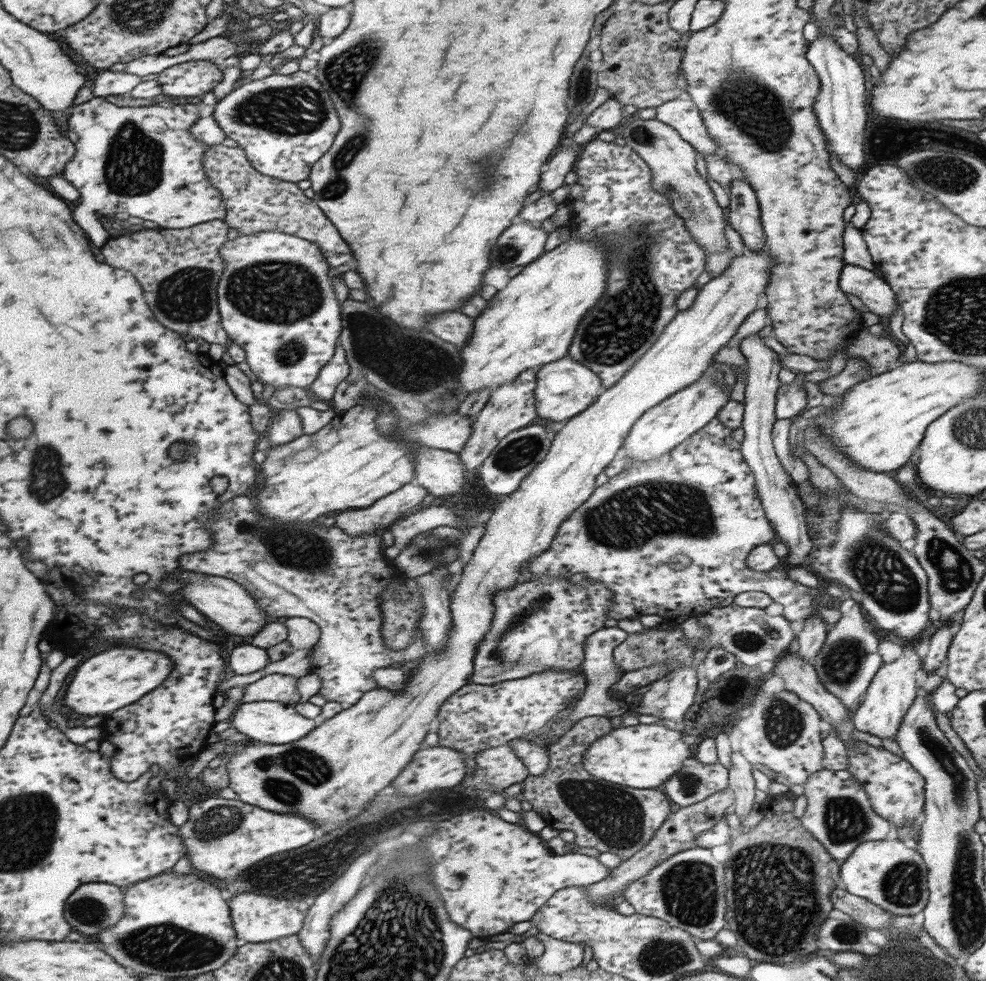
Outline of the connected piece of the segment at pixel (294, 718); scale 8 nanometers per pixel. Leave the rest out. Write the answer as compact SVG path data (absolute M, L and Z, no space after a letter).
M261 699L255 702L239 702L232 712L230 726L237 732L244 734L251 743L259 744L287 744L303 738L315 727L314 719L307 719L299 715L292 704Z

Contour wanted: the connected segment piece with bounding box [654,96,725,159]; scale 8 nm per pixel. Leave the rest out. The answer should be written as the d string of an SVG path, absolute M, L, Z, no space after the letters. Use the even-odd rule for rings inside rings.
M682 96L656 106L654 118L676 130L701 156L719 156L725 159L725 153L707 134L699 111L690 98Z

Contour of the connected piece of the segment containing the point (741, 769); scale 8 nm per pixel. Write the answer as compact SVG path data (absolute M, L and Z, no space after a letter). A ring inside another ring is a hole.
M731 752L730 761L728 787L733 791L734 813L738 816L739 821L742 821L754 803L755 788L751 772L753 767L739 752Z

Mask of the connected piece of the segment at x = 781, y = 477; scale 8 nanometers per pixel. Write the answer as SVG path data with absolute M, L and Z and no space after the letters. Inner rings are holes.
M756 331L741 340L738 346L739 352L741 352L746 359L746 364L744 365L746 369L746 381L744 383L743 414L740 425L743 429L743 440L740 442L740 453L745 464L747 464L753 473L754 490L757 496L759 496L759 503L761 503L761 509L763 509L765 519L767 519L774 531L775 541L784 544L786 549L789 550L787 563L789 563L790 566L799 567L799 565L803 563L803 559L813 550L814 546L811 540L809 540L806 531L806 523L804 520L805 507L796 493L796 487L793 481L791 481L791 477L785 473L779 460L775 457L771 444L770 432L771 428L773 428L773 422L776 420L774 415L774 400L778 388L780 387L780 383L777 380L777 372L779 372L780 365L778 364L777 354L761 341L763 338L765 337L759 337Z

